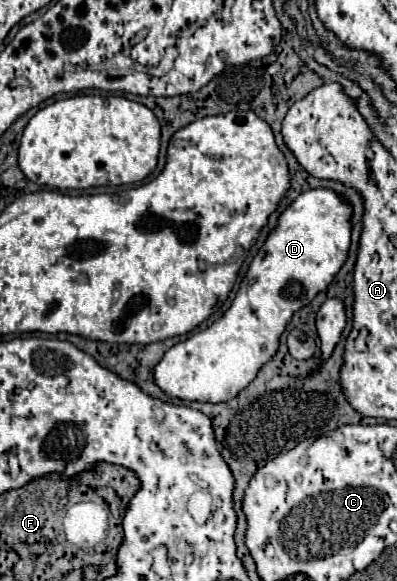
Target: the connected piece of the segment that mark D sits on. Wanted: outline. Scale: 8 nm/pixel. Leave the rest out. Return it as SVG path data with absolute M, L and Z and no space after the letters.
M330 189L300 193L280 213L276 227L252 259L230 309L204 331L170 347L154 365L154 383L166 395L184 401L234 399L276 353L278 337L294 311L324 291L342 267L350 247L350 213L350 205Z

